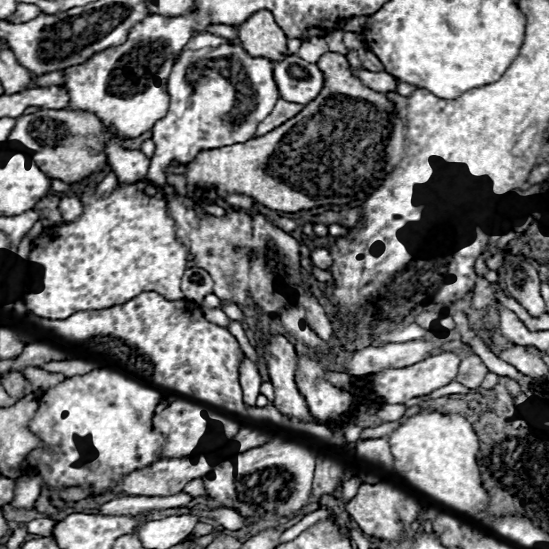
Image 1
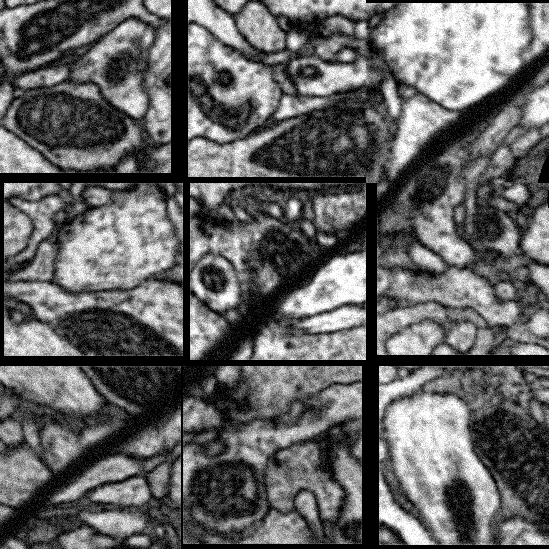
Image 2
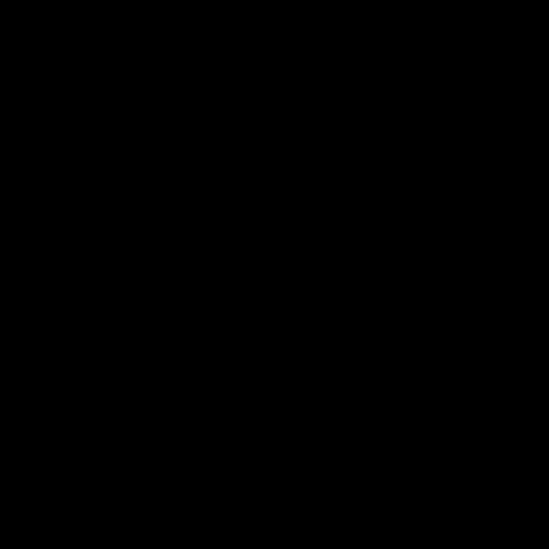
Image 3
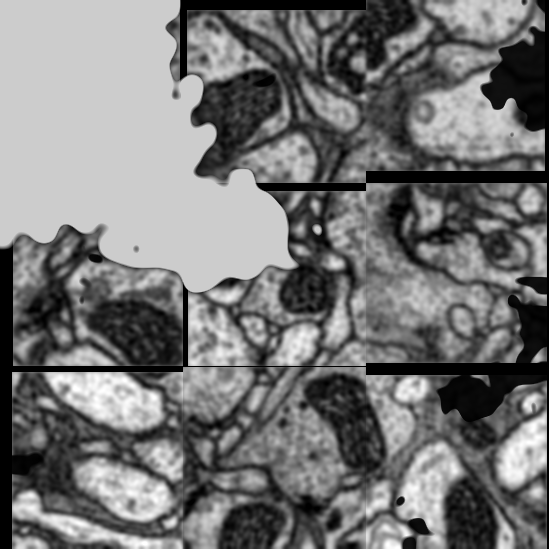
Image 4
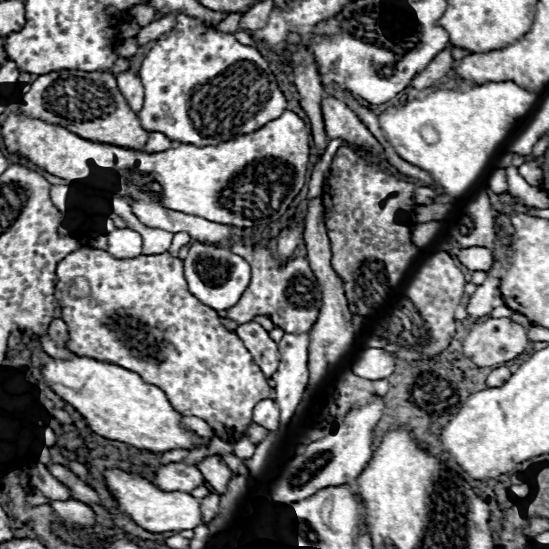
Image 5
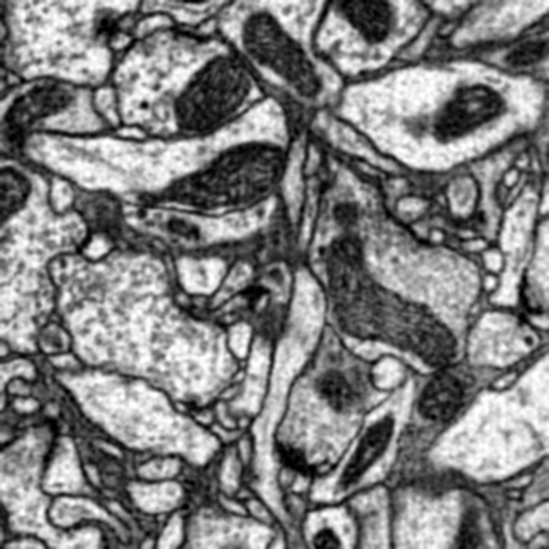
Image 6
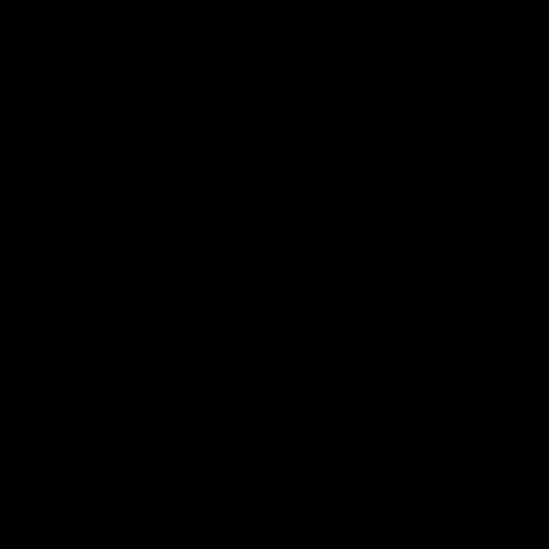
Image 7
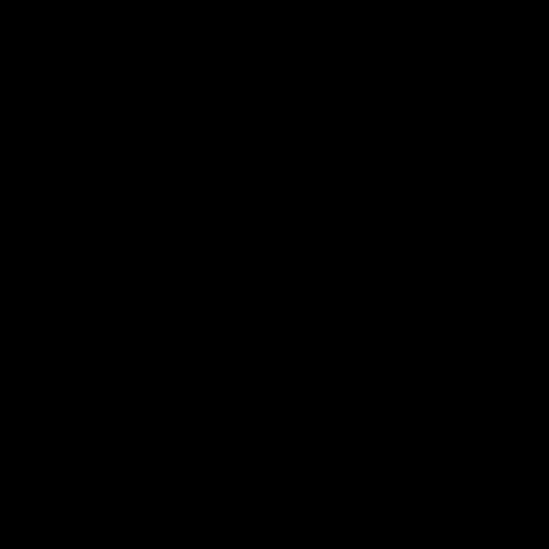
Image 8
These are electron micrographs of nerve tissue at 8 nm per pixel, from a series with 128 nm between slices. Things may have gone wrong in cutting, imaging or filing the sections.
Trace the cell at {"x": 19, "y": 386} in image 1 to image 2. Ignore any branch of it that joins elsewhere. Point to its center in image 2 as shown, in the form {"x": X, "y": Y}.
{"x": 12, "y": 433}

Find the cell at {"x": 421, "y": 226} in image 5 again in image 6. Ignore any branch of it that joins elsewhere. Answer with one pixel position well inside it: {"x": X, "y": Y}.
{"x": 409, "y": 209}

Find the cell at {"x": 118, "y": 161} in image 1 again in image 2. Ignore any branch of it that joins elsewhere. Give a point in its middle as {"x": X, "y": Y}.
{"x": 128, "y": 168}

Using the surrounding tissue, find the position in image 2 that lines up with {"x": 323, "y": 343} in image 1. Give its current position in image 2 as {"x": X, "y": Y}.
{"x": 309, "y": 295}

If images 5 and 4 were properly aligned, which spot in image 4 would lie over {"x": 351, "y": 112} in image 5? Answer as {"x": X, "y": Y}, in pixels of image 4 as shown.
{"x": 358, "y": 120}

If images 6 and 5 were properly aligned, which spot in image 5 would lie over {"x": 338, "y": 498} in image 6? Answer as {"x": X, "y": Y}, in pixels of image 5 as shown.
{"x": 305, "y": 484}

